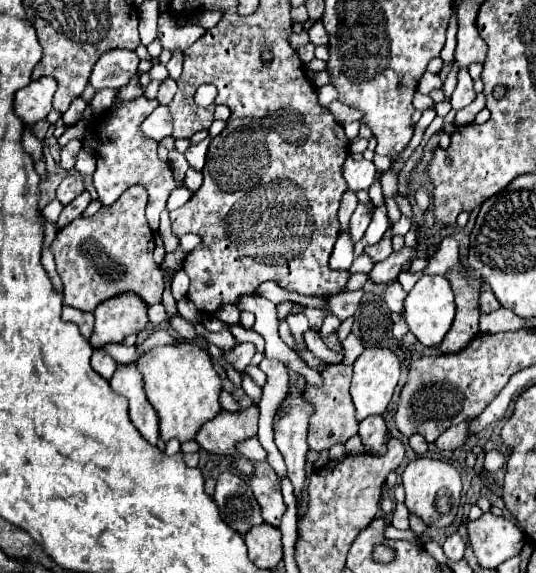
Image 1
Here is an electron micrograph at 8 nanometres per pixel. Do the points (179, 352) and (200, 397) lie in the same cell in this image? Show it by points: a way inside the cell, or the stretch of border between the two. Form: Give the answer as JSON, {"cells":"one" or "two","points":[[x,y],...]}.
{"cells":"one","points":[[178,380]]}

